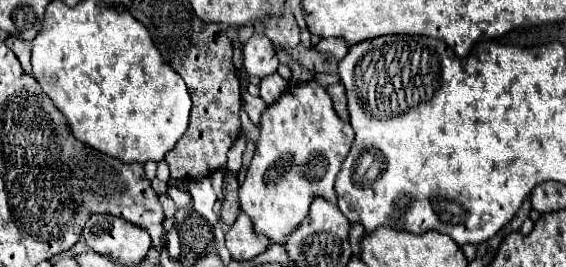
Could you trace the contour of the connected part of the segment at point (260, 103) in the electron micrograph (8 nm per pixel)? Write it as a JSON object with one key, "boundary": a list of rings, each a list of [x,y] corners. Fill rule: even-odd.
{"boundary":[[[245,93],[245,99],[243,99],[243,107],[245,107],[245,111],[247,111],[247,115],[249,119],[251,119],[251,123],[259,123],[259,117],[261,117],[261,113],[267,109],[267,103],[263,101],[263,99],[253,99],[249,93]]]}

